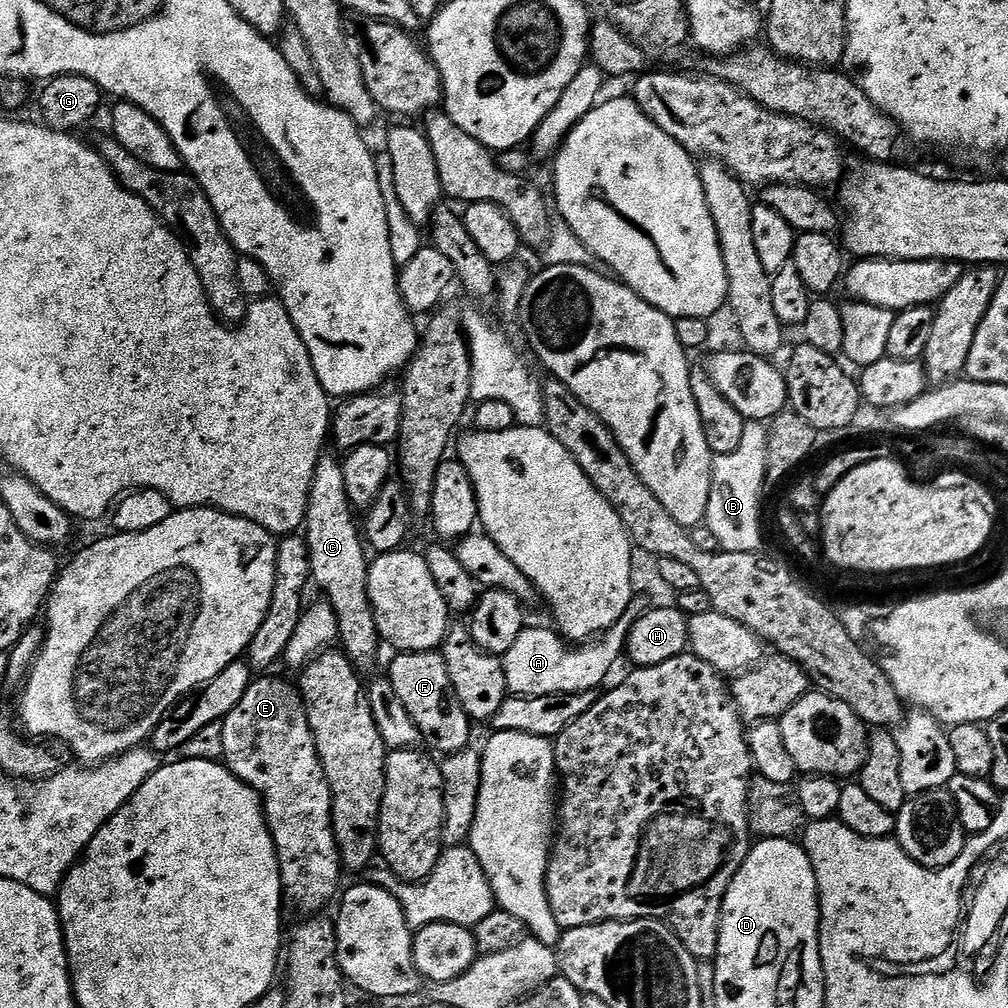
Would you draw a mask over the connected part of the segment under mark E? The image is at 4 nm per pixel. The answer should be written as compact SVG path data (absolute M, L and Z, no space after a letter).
M264 674L253 679L242 702L238 702L238 706L234 706L234 710L230 710L222 722L223 763L239 780L256 791L264 805L264 819L268 821L280 863L283 899L287 903L289 900L298 911L304 912L300 914L320 914L332 899L337 899L336 891L340 888L342 873L340 851L332 829L332 791L320 761L314 734L310 730L299 687L293 681L291 684L288 680L279 680L272 675Z

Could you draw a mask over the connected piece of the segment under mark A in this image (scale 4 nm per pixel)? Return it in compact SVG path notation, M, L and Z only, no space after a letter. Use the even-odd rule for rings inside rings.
M640 594L633 595L620 621L609 632L583 646L569 646L559 631L551 627L525 626L522 634L518 634L518 642L514 642L514 646L510 646L510 650L502 658L509 693L522 696L558 696L561 692L596 692L599 684L611 674L616 659L625 655L628 630L645 610L646 603L644 604Z

